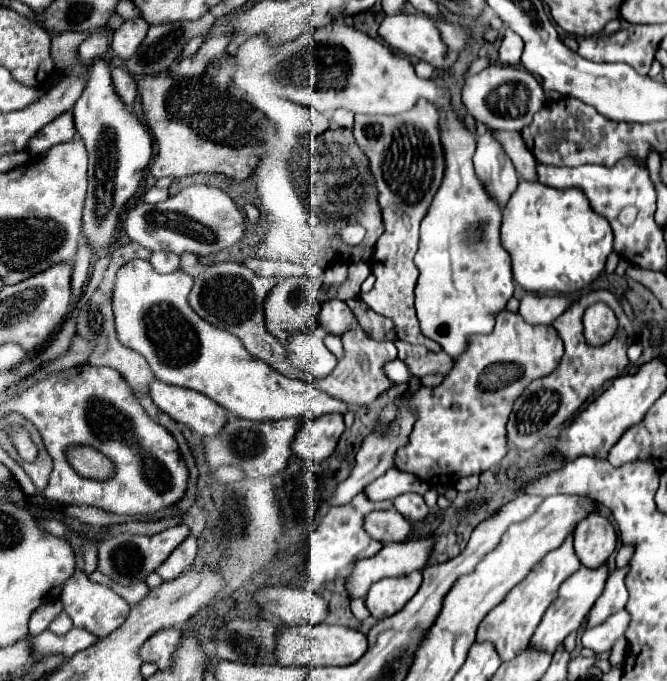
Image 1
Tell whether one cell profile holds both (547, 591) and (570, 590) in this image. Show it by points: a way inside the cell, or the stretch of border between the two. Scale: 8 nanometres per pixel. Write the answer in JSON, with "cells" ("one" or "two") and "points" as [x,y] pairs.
{"cells":"two","points":[[530,645],[531,637],[533,637],[539,623],[541,623],[545,611],[557,598],[559,587],[582,566]]}

